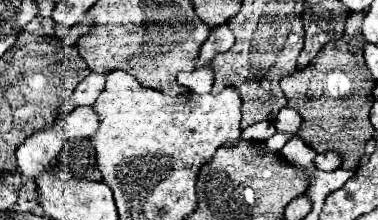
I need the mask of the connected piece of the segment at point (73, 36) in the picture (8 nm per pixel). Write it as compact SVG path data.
M86 23L72 27L72 29L62 37L62 41L60 41L60 43L62 43L64 47L72 47L72 45L74 45L74 43L76 43L84 33L86 33L86 29L88 29L88 25L86 25Z

